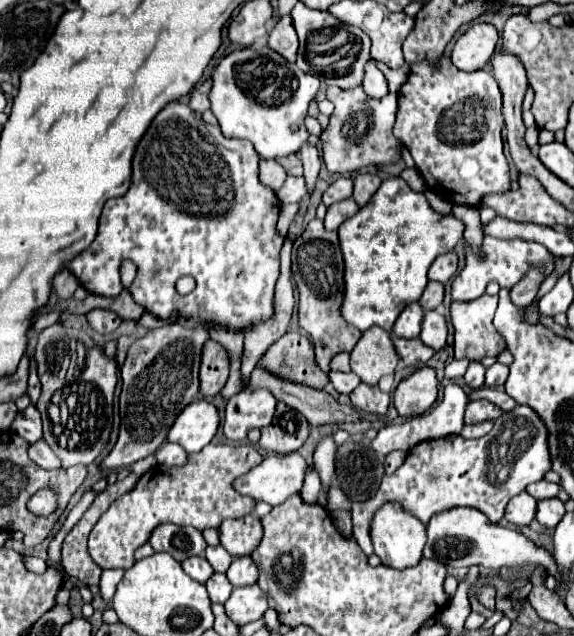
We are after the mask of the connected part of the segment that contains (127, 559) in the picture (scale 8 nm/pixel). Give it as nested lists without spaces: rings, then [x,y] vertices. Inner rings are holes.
[[[243,443],[243,445],[207,445],[199,453],[189,455],[189,459],[183,467],[163,467],[163,465],[151,467],[129,493],[119,497],[101,515],[101,519],[97,521],[97,525],[93,527],[93,531],[89,535],[89,555],[101,569],[119,569],[119,567],[129,569],[135,563],[135,557],[133,557],[135,549],[141,547],[143,543],[147,543],[151,531],[161,523],[191,525],[191,527],[203,531],[207,527],[217,529],[223,519],[239,519],[239,517],[253,513],[257,501],[237,493],[233,489],[233,481],[237,479],[237,475],[245,475],[249,469],[253,469],[261,461],[263,461],[263,455],[257,451],[257,447],[253,447],[251,443]]]

